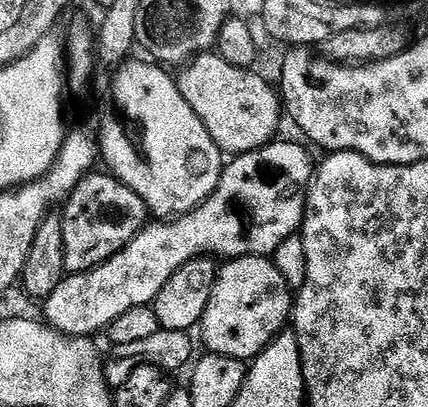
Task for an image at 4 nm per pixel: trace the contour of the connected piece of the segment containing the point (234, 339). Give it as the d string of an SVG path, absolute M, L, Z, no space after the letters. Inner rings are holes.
M259 253L237 255L229 258L225 267L221 266L216 279L208 288L204 313L198 324L198 332L213 355L226 355L233 361L251 360L260 354L270 342L273 334L272 322L284 295L285 276L279 266Z

